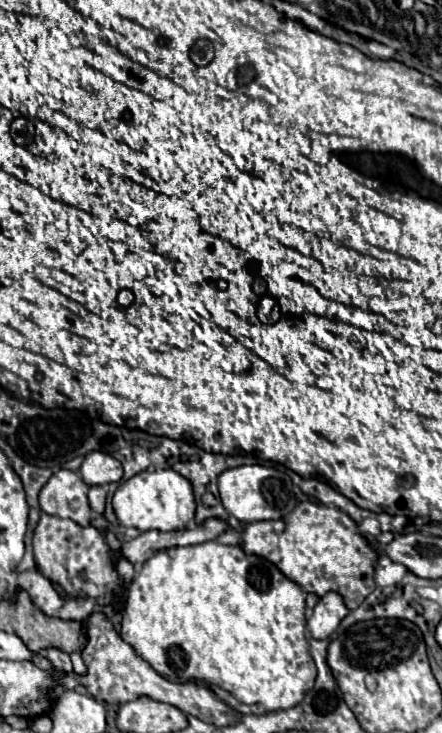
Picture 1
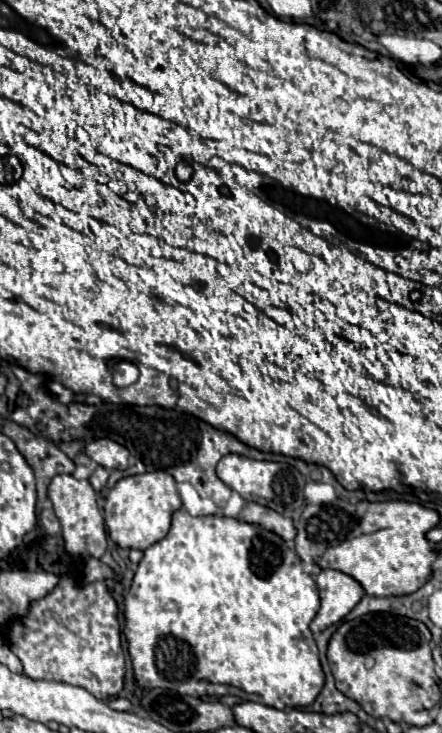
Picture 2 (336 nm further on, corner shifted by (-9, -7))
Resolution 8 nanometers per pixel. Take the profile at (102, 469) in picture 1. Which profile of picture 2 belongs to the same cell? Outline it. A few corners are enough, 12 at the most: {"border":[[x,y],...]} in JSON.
{"border":[[90,441],[86,455],[108,471],[128,469],[128,449]]}

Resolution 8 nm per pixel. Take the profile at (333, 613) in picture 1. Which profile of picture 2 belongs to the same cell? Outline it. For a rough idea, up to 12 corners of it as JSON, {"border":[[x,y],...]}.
{"border":[[334,569],[316,577],[320,633],[344,619],[364,595],[356,579]]}

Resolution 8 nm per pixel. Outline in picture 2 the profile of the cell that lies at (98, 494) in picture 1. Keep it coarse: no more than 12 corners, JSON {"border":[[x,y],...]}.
{"border":[[98,467],[90,475],[90,483],[96,493],[106,487],[108,471]]}

